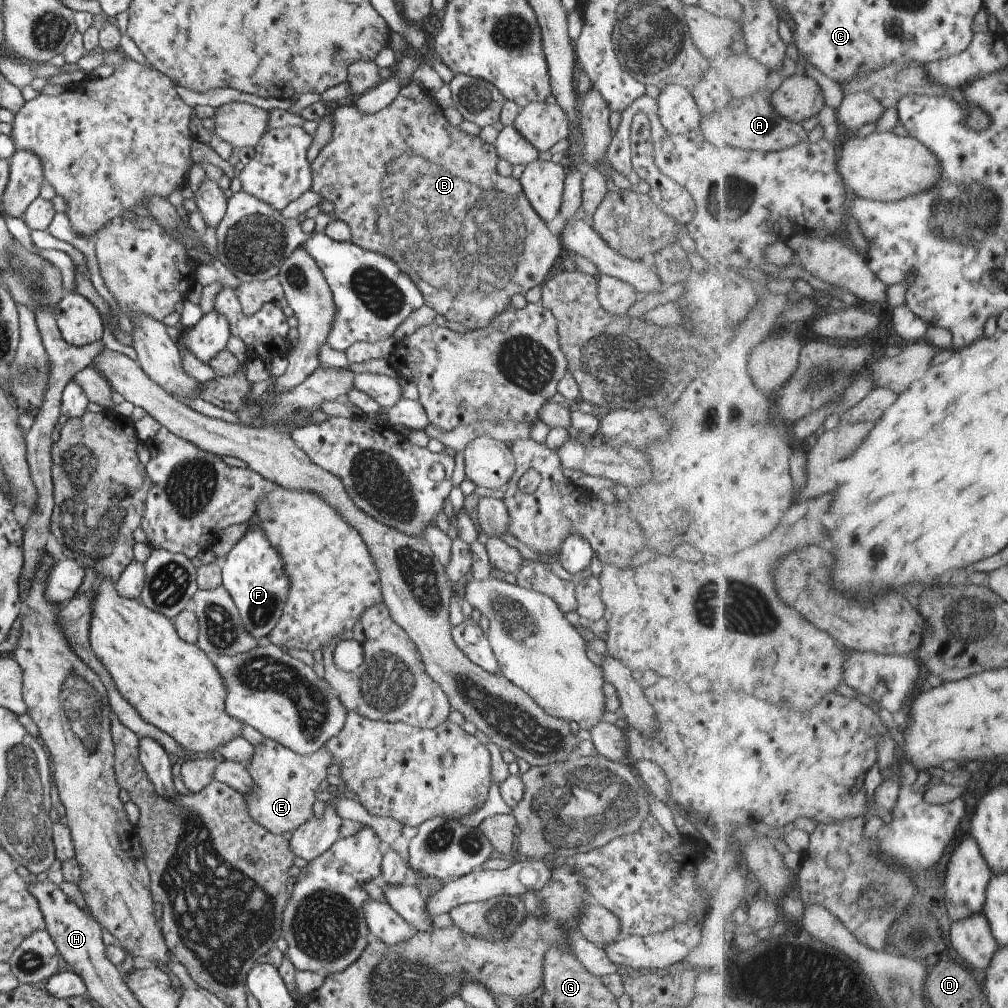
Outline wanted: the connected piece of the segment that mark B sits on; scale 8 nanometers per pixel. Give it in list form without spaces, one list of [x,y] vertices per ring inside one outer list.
[[[411,79],[405,86],[400,89],[400,92],[395,96],[395,99],[385,108],[379,110],[379,112],[375,112],[375,114],[362,114],[357,110],[357,108],[353,105],[350,106],[339,106],[336,110],[331,112],[329,116],[329,120],[331,120],[331,139],[321,150],[319,150],[319,154],[313,163],[310,165],[311,172],[311,185],[310,189],[312,192],[315,192],[319,197],[331,202],[333,204],[334,213],[341,220],[345,222],[350,229],[350,241],[352,244],[355,244],[357,247],[361,249],[367,249],[372,251],[373,253],[379,253],[388,257],[391,261],[394,261],[399,268],[401,268],[401,272],[405,272],[411,280],[415,281],[415,286],[419,290],[419,293],[422,297],[422,304],[426,307],[430,308],[436,314],[440,314],[445,318],[445,321],[449,322],[449,326],[452,326],[456,321],[457,324],[462,324],[468,330],[471,329],[479,329],[489,324],[490,320],[493,319],[496,315],[499,315],[507,306],[510,304],[510,300],[514,295],[524,295],[529,289],[541,285],[541,281],[545,280],[545,275],[549,268],[553,265],[555,260],[558,258],[558,254],[561,251],[561,246],[558,238],[553,236],[549,230],[545,227],[545,224],[537,217],[537,214],[531,209],[531,206],[527,203],[525,196],[523,195],[522,189],[520,188],[520,183],[515,178],[509,177],[501,177],[498,176],[495,172],[495,161],[497,160],[496,153],[494,152],[494,147],[492,144],[484,144],[478,136],[470,136],[467,135],[463,130],[460,130],[458,127],[450,126],[445,120],[442,109],[436,104],[433,96],[427,94],[425,92],[425,88],[414,79]]]

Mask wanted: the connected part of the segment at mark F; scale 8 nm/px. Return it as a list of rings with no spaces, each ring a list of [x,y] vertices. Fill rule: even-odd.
[[[249,522],[244,536],[219,563],[222,586],[231,594],[242,628],[253,639],[263,640],[277,623],[288,592],[288,577],[280,557],[268,544],[264,533]]]

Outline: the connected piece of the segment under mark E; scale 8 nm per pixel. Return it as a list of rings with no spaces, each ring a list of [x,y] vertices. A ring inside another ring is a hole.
[[[263,737],[253,748],[251,760],[245,767],[252,785],[248,793],[241,794],[248,818],[269,833],[292,834],[312,818],[313,803],[316,802],[317,792],[325,786],[327,768],[331,763],[331,756],[323,746],[316,752],[299,755]]]

